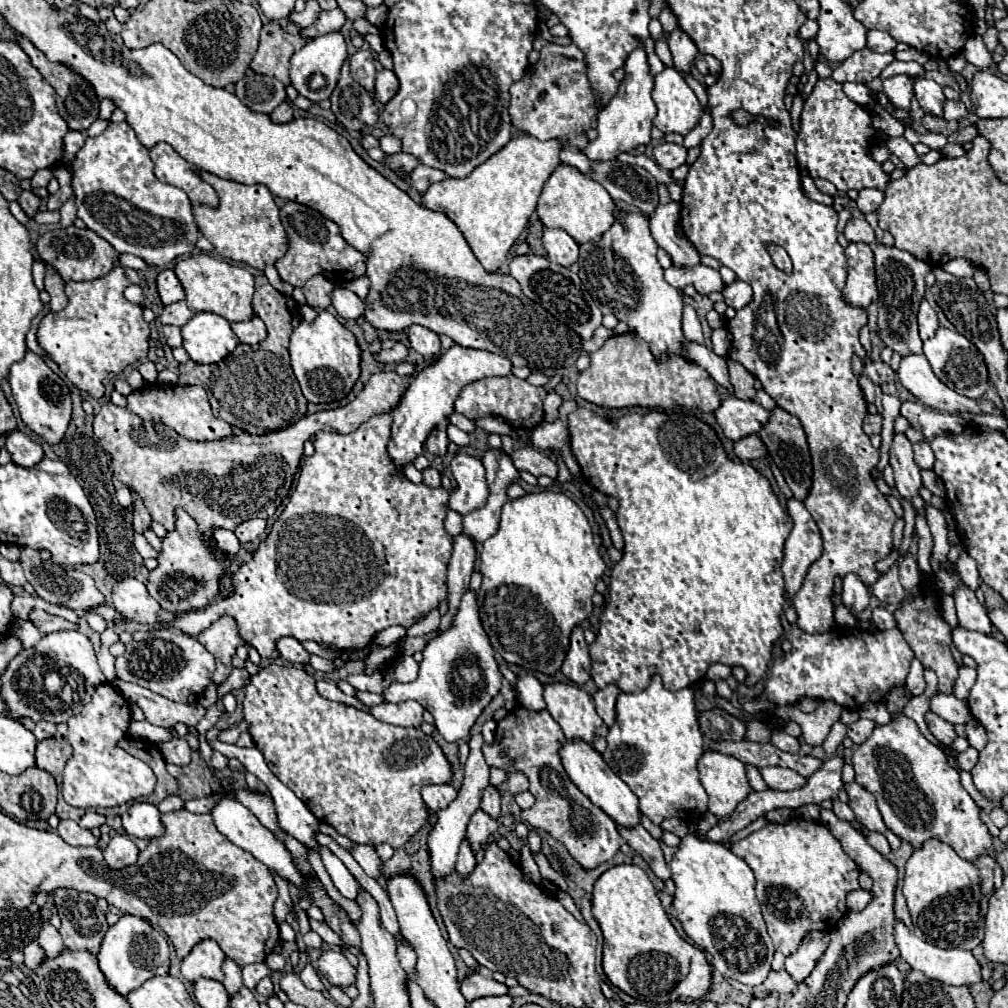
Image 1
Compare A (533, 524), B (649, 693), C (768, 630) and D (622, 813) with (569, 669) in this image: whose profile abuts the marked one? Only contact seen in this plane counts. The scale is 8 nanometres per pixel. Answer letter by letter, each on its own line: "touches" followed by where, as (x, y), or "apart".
A: touches (568, 645)
B: apart
C: touches (589, 660)
D: apart

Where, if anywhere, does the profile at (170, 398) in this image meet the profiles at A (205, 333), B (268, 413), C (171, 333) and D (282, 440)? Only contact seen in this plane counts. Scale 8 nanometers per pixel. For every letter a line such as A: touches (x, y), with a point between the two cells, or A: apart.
A: apart
B: touches (208, 401)
C: apart
D: touches (174, 429)

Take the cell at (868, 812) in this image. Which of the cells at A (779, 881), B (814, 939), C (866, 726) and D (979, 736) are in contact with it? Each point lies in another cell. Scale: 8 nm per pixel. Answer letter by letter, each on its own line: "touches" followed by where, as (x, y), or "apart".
A: apart
B: apart
C: apart
D: apart

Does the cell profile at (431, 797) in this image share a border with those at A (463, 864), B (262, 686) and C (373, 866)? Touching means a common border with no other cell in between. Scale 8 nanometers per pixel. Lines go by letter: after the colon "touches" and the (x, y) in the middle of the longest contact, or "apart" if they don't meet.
A: apart
B: touches (427, 785)
C: apart

